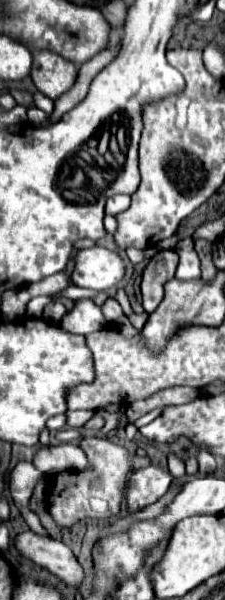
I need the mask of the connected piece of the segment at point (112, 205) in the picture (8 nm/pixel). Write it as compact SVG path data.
M114 195L106 203L106 215L118 215L130 207L130 195Z

